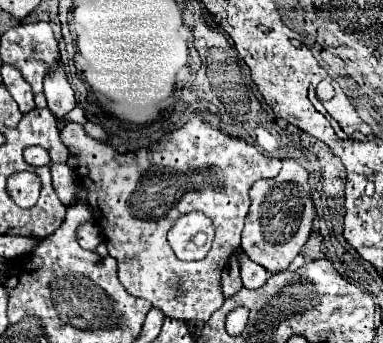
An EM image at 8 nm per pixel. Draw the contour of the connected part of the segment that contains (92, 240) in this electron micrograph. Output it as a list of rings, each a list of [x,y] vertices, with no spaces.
[[[90,220],[90,223],[84,223],[78,229],[78,243],[90,251],[96,251],[96,247],[102,243],[102,233],[96,231],[96,223],[93,220]]]

